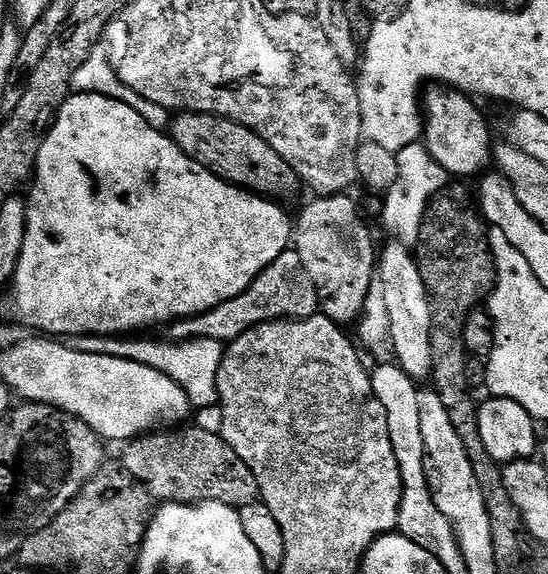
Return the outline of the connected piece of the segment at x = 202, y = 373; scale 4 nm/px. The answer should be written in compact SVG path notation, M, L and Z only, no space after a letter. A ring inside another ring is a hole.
M141 339L138 343L125 342L129 341L114 342L117 344L111 347L112 354L121 359L142 363L166 375L175 385L181 387L194 408L209 407L212 403L214 406L218 402L217 378L219 377L219 365L225 356L226 344L210 339L164 341L165 343L151 343L147 339Z

